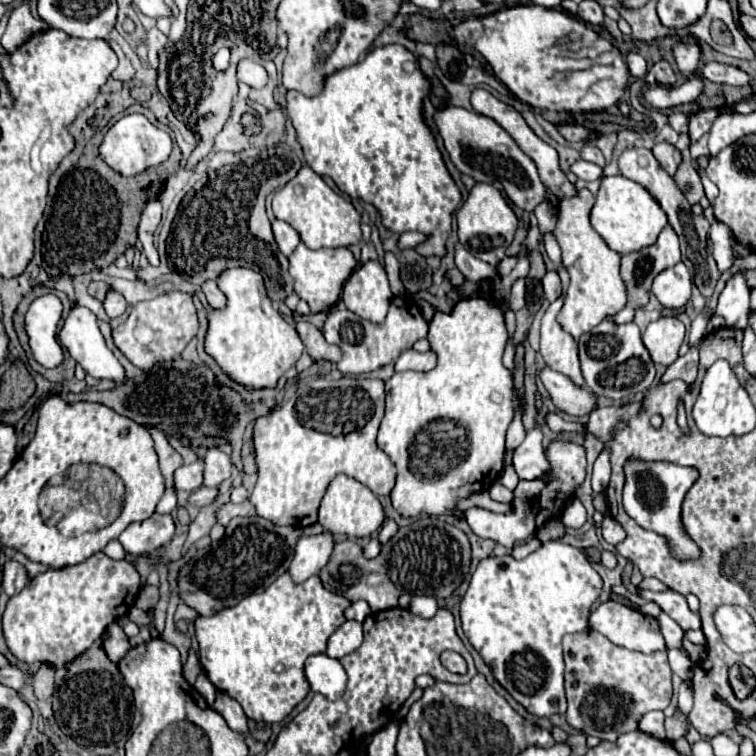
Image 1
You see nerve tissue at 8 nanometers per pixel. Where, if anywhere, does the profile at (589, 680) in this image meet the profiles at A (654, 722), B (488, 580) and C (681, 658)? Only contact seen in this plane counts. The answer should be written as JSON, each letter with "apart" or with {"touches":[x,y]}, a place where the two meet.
{"A":{"touches":[646,713]},"B":{"touches":[564,664]},"C":{"touches":[668,661]}}

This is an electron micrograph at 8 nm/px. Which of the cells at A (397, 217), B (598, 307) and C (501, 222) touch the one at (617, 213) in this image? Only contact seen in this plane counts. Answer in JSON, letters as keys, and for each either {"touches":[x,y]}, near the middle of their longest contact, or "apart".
{"A":"apart","B":{"touches":[598,232]},"C":"apart"}

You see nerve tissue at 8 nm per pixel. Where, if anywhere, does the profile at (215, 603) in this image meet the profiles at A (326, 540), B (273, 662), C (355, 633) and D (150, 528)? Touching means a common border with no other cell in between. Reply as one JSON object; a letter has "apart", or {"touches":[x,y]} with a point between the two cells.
{"A":{"touches":[293,553]},"B":{"touches":[242,598]},"C":"apart","D":"apart"}

